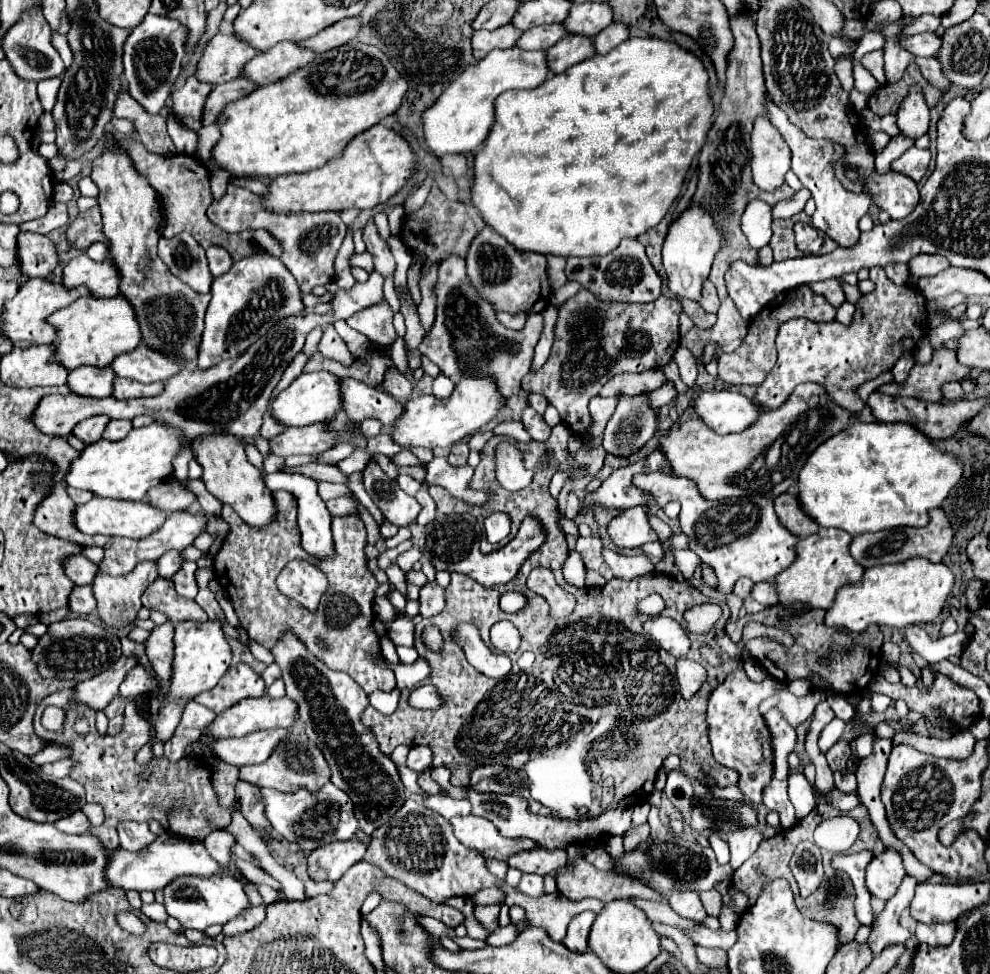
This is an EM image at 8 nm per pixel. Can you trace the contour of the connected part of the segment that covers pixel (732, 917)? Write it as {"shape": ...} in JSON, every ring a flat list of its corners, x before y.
{"shape":[[723,905,721,908,721,912,718,918,720,921,721,930,735,929,737,926,739,916,734,911,730,910,732,909,730,909,727,905]]}

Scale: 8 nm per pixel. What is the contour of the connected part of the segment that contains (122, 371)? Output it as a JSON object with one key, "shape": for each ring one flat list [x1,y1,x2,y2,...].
{"shape":[[139,344,131,352,117,356,111,362,115,376,131,378,137,382,165,382,183,366,183,360,155,354,155,350,147,350,147,346,143,344]]}

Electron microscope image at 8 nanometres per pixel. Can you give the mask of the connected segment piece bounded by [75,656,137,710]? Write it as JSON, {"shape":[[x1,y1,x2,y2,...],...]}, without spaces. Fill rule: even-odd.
{"shape":[[121,656,117,664,113,664,111,670,105,670,103,674,97,674,95,678,89,678,85,682,79,682,75,686,75,702,85,704,93,710,105,710,105,706,111,702,113,696,117,696,119,684,123,682,127,670,135,668,137,660]]}

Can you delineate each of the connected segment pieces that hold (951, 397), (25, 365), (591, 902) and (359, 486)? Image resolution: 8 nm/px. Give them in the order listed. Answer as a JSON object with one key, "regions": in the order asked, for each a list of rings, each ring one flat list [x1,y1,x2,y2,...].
{"regions":[[[947,382,947,384,943,384,941,394,943,394,943,398,945,398,945,400,955,402,955,400,963,398,963,388,961,388,961,384,959,384,959,382]],[[51,344,31,346,31,350,11,350,1,358,1,382,15,388,35,386,63,386,67,370,51,366]],[[509,886,509,890,505,890,505,888,501,888,501,890,505,894,507,906,517,904,517,906,525,908,529,924,547,930,549,938,553,938,556,942,562,942,573,916,577,916,579,912,585,912,585,910,591,910,597,914,605,906,605,902,601,902,597,898,571,902,569,898,563,898,559,892,545,894,541,898,531,898,511,886]],[[355,472,355,474,349,476,349,488,351,488,353,494,357,496,357,500,373,514,373,518,375,518,379,524,383,524,383,514,379,514,379,508,375,508,375,506,373,506,373,500,365,494,363,480,361,480,361,472]]]}

